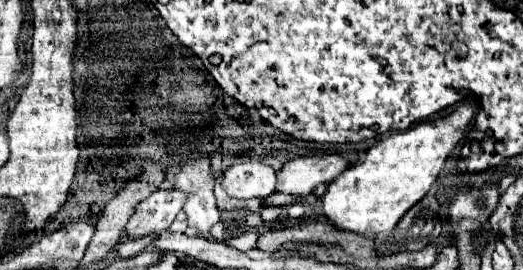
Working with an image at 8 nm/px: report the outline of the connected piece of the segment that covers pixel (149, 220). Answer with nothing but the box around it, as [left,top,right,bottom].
[125,191,185,237]

